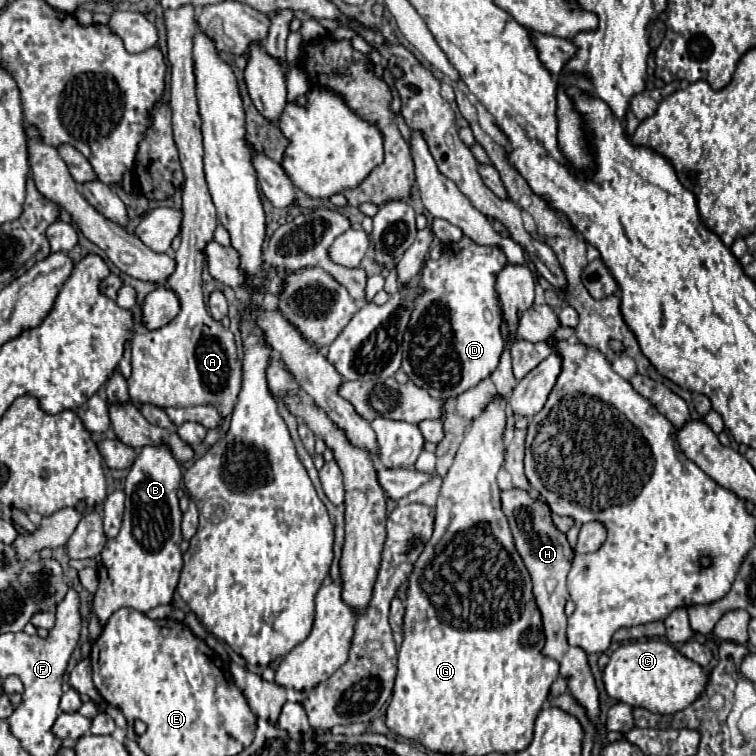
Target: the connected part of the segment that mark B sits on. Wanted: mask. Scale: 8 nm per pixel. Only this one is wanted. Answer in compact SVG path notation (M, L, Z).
M165 445L143 447L125 479L125 515L123 527L115 539L109 539L101 551L99 587L93 599L95 615L107 623L115 609L131 607L149 611L159 605L171 605L173 593L183 569L183 553L179 549L181 519L177 491L181 485L181 469Z

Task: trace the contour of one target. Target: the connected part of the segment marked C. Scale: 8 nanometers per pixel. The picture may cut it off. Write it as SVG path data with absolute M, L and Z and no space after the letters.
M655 639L621 645L611 655L609 665L603 671L603 683L609 697L623 701L631 707L645 707L651 713L659 715L673 715L691 705L691 701L699 699L703 695L703 689L707 689L707 677L707 669L683 657L669 643Z

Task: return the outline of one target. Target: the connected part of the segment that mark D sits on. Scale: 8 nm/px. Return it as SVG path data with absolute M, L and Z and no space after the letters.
M465 235L461 241L447 245L437 261L425 261L419 279L423 293L415 297L415 309L403 337L403 371L411 377L409 381L429 391L433 397L453 399L455 395L461 395L465 389L489 377L499 365L505 341L501 333L501 301L495 281L503 265L507 265L507 259L497 247L479 247Z

